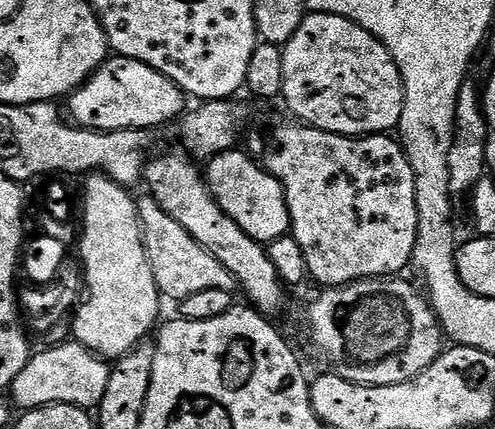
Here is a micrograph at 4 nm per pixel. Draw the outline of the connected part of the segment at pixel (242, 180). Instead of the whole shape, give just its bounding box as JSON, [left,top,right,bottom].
[206,148,292,244]

